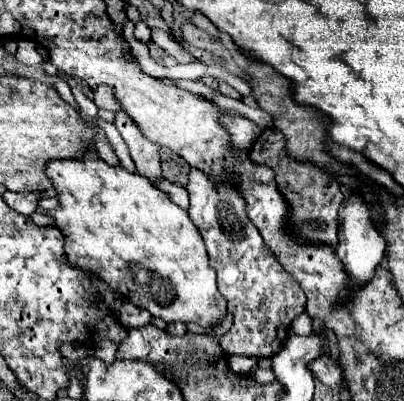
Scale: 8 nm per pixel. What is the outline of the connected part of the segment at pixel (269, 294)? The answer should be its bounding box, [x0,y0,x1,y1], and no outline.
[188,168,306,358]

